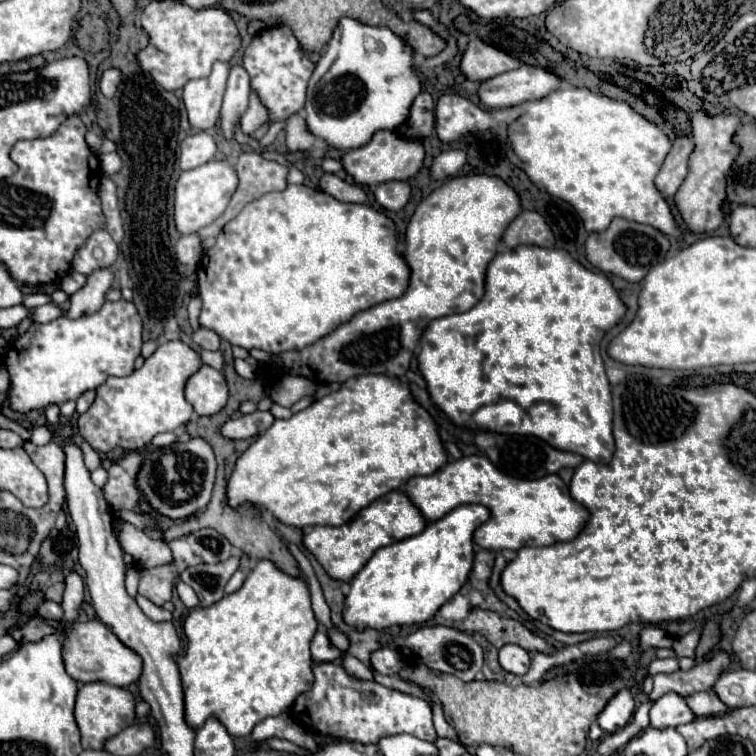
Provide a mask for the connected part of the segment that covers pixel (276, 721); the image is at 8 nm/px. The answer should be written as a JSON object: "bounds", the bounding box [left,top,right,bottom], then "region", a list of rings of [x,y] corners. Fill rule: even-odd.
{"bounds":[252,713,316,751],"region":[[[282,713],[278,717],[268,717],[268,719],[260,721],[252,731],[254,741],[266,741],[270,737],[288,739],[300,747],[316,751],[316,741],[312,739],[312,733],[308,729],[304,729],[298,721],[294,721],[288,713]]]}

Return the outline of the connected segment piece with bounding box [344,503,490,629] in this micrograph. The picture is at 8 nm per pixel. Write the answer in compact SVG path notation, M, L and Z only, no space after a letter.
M476 503L460 505L442 519L428 523L422 533L380 547L352 579L344 603L344 621L360 629L384 629L392 625L420 625L432 619L468 579L474 561L472 535L488 519L488 507Z

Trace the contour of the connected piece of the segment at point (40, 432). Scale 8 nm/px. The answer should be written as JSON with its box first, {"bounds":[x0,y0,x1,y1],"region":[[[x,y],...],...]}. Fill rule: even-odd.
{"bounds":[30,425,52,445],"region":[[[48,425],[36,427],[36,429],[32,431],[30,441],[32,441],[34,445],[46,445],[46,443],[50,443],[50,441],[52,441],[52,431],[50,431],[50,427],[48,427]]]}

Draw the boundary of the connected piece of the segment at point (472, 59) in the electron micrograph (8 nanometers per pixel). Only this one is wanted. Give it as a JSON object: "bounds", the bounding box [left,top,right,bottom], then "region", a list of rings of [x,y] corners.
{"bounds":[460,37,522,81],"region":[[[472,37],[466,47],[466,53],[462,57],[460,69],[470,81],[486,81],[500,73],[512,71],[520,65],[522,63],[518,59],[510,57],[508,53],[484,43],[478,37]]]}

